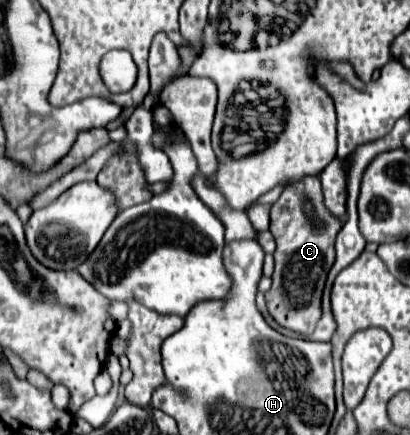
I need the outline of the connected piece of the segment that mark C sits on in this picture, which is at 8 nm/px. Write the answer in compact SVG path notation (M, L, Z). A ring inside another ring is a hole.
M303 177L301 181L295 181L287 185L277 199L277 203L271 207L271 229L273 237L277 241L275 249L275 273L273 273L273 285L265 293L267 309L273 315L273 319L291 331L297 331L301 335L309 335L315 329L315 323L321 315L321 293L327 279L327 273L335 261L335 235L341 229L339 219L331 219L327 211L323 211L321 203L321 183L319 177ZM309 201L313 205L315 217L325 223L323 227L313 227L309 215L303 211L303 203ZM277 277L281 279L281 285L285 287L287 295L283 291L277 291Z

